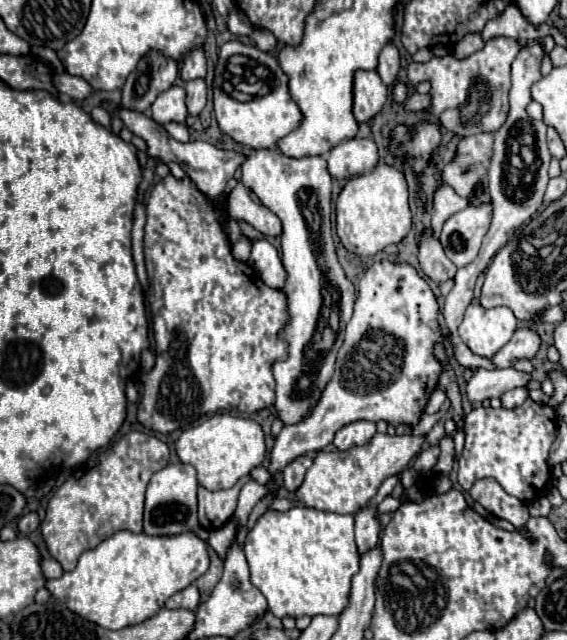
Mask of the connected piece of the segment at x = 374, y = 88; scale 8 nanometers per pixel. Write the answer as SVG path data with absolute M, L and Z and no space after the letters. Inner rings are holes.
M375 70L371 72L357 72L355 74L355 104L353 114L357 122L371 120L387 100L387 86L381 82Z

